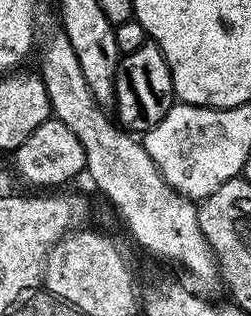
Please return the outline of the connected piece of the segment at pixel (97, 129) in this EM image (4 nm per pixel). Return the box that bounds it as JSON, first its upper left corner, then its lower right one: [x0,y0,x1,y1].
[39,31,219,280]

